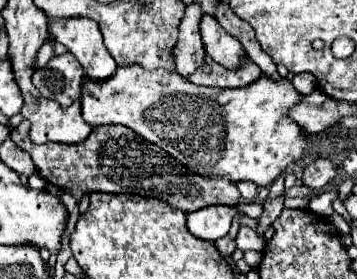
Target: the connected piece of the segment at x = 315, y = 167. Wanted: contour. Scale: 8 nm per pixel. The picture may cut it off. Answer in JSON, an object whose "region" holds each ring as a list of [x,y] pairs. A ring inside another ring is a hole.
{"region":[[[321,158],[321,160],[315,160],[313,164],[305,166],[301,182],[307,184],[309,188],[313,188],[313,190],[321,190],[323,186],[329,184],[331,178],[335,178],[335,174],[337,174],[335,164],[327,158]]]}

